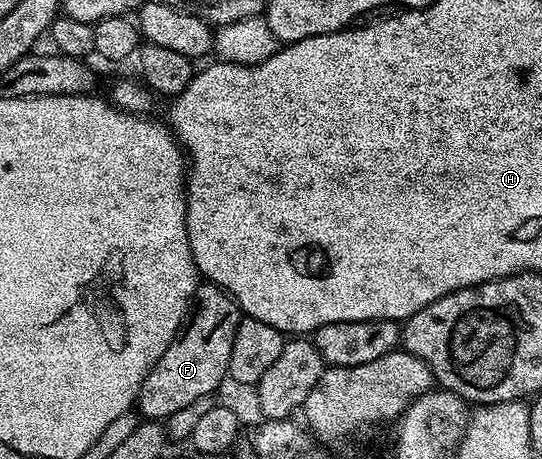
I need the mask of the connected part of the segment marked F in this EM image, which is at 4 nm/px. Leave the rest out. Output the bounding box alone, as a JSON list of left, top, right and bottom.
[138,281,242,421]

